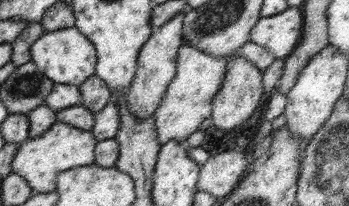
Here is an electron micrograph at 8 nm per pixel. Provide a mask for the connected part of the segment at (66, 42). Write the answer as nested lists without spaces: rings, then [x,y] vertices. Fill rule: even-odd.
[[[75,27],[45,32],[31,44],[31,61],[49,80],[59,84],[79,86],[95,72],[96,50],[93,43]]]

